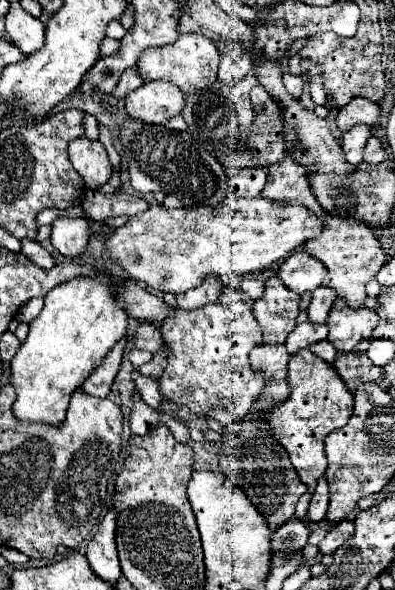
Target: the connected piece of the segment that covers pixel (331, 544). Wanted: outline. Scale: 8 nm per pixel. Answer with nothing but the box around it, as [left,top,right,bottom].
[318,520,354,554]

